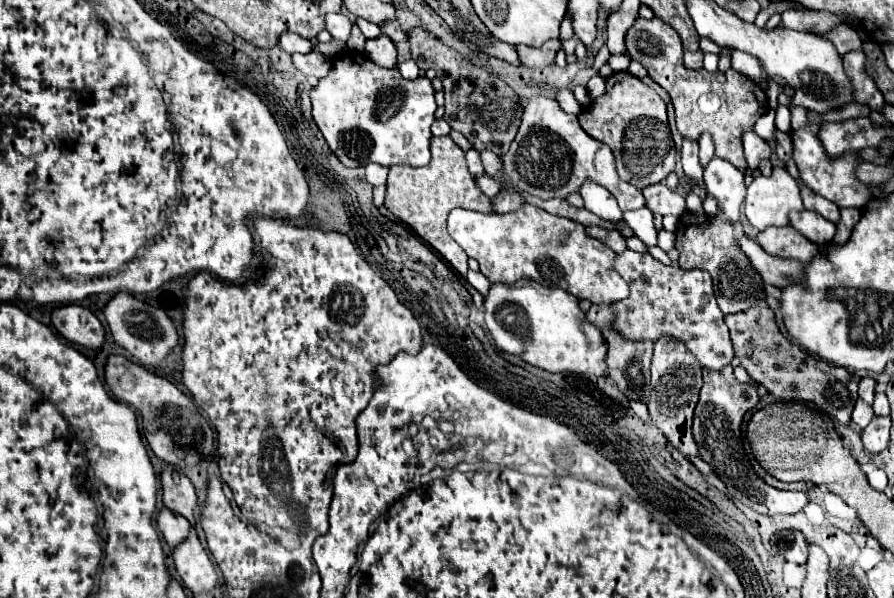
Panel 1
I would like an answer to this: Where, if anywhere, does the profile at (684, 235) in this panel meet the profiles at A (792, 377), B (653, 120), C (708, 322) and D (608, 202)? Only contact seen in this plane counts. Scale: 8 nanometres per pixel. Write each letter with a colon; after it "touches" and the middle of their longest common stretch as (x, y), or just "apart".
A: touches (745, 309)
B: apart
C: touches (712, 285)
D: apart

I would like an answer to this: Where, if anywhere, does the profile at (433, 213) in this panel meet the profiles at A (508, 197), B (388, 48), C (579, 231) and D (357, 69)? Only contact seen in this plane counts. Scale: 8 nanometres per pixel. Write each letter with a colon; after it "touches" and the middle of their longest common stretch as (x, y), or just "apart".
A: touches (493, 207)
B: apart
C: touches (452, 236)
D: touches (417, 166)

